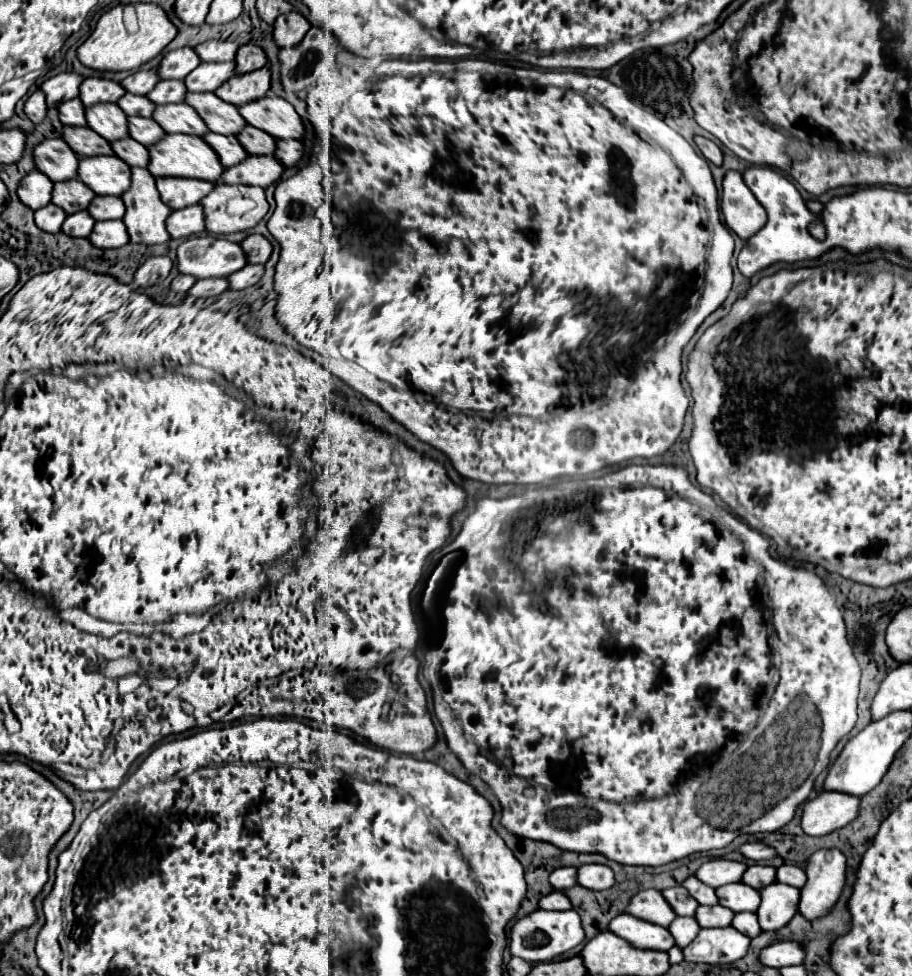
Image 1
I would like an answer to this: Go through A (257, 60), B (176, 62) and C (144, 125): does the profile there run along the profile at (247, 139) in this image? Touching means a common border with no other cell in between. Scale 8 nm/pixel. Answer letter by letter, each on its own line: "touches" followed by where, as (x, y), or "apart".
A: apart
B: apart
C: apart

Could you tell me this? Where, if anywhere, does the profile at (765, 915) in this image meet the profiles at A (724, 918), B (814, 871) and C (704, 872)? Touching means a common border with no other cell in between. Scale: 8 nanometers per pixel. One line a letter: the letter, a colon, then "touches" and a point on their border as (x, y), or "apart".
A: apart
B: touches (798, 900)
C: apart

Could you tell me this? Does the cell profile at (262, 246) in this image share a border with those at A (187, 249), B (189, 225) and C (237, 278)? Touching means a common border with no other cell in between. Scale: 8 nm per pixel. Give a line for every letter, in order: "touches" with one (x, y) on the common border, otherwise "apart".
A: touches (244, 252)
B: apart
C: touches (255, 263)

